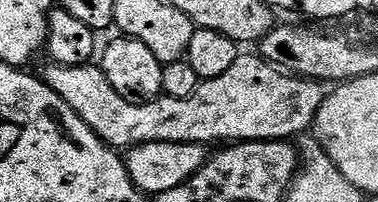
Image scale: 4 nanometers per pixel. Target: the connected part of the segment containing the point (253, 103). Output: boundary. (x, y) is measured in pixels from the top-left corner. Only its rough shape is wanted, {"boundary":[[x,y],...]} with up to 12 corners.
{"boundary":[[255,52],[185,100],[122,98],[95,64],[41,77],[112,148],[291,140],[324,83]]}

